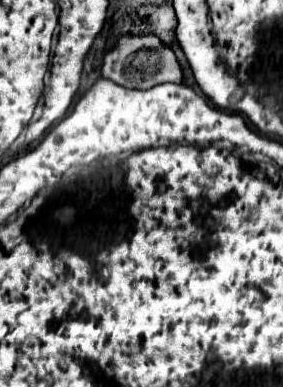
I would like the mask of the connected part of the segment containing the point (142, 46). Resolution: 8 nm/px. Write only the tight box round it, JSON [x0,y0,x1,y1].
[101,35,183,89]

